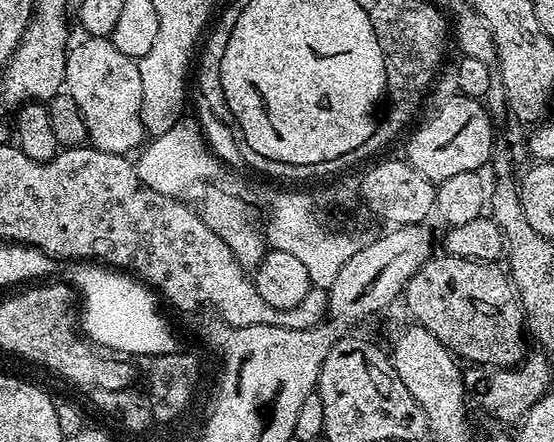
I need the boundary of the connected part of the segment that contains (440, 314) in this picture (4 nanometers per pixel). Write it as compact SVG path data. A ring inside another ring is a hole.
M439 253L413 273L405 288L406 295L407 307L415 318L412 320L433 333L460 360L468 359L490 369L511 369L523 362L525 316L502 266Z

